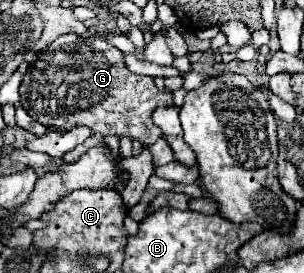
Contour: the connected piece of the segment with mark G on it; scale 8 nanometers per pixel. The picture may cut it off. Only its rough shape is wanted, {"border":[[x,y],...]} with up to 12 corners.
{"border":[[60,36],[28,54],[22,108],[50,130],[144,146],[172,94],[130,72],[106,38]]}

